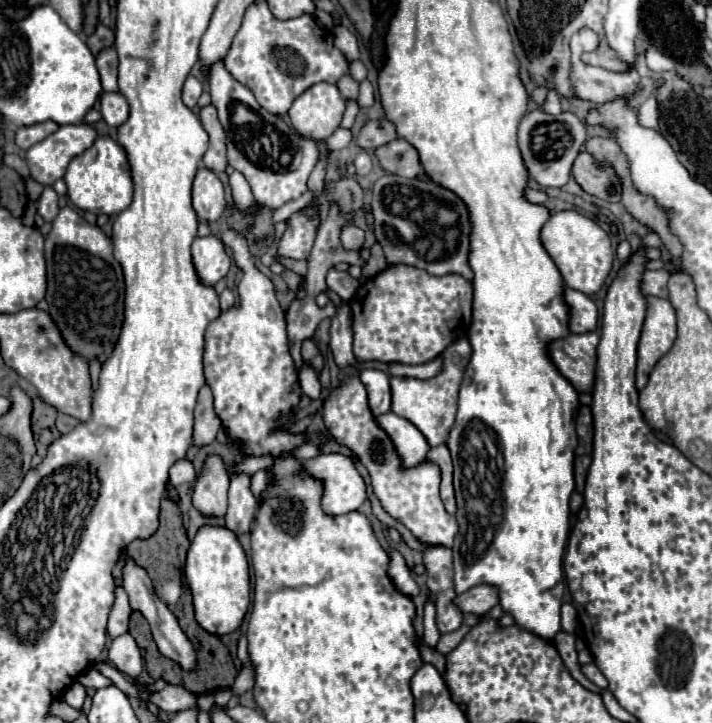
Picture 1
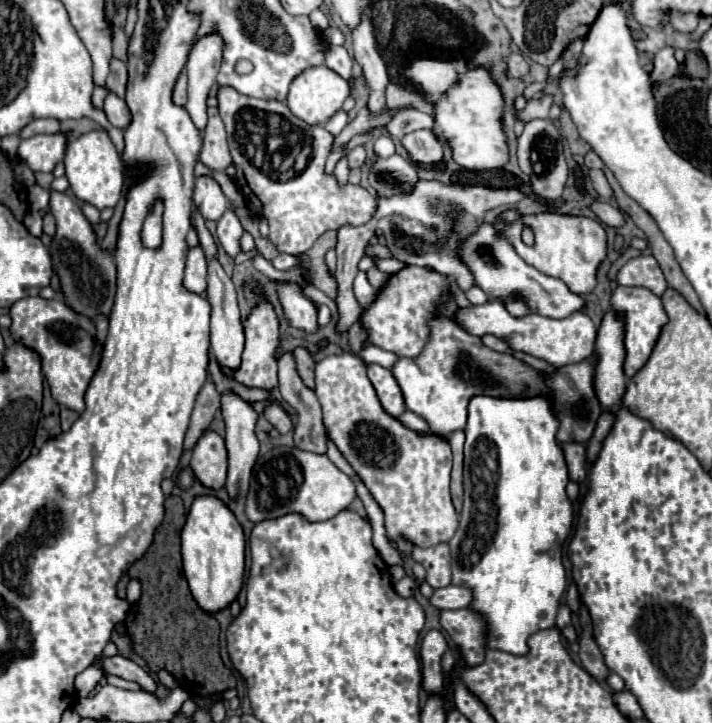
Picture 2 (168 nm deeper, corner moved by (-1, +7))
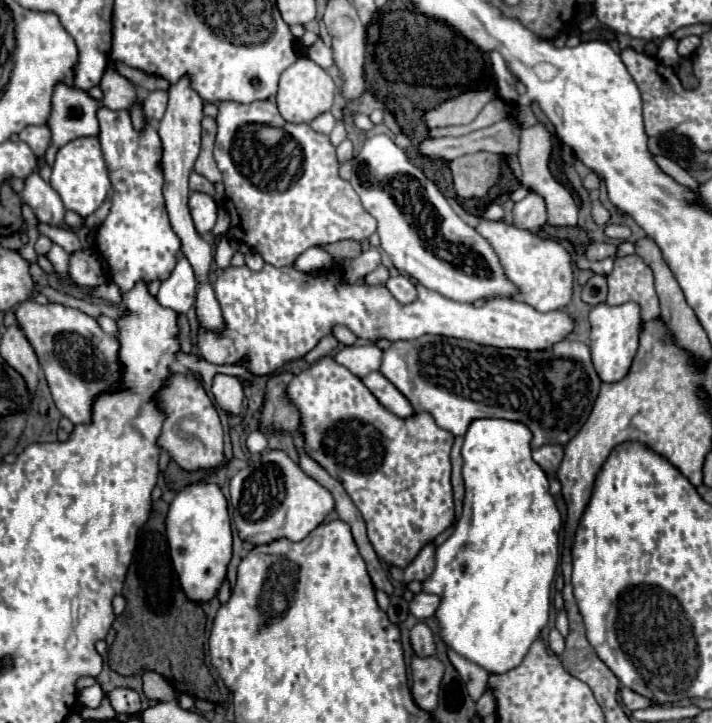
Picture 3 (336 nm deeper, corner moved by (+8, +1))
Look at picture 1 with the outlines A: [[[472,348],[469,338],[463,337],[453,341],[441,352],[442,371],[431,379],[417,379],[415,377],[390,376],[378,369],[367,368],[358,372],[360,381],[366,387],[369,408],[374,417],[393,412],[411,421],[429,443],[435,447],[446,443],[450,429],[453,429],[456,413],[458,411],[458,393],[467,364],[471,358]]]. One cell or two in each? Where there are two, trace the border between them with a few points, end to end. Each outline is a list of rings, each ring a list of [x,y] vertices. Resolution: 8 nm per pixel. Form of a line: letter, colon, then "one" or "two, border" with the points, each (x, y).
A: two, border (390, 376), (391, 394), (391, 411)

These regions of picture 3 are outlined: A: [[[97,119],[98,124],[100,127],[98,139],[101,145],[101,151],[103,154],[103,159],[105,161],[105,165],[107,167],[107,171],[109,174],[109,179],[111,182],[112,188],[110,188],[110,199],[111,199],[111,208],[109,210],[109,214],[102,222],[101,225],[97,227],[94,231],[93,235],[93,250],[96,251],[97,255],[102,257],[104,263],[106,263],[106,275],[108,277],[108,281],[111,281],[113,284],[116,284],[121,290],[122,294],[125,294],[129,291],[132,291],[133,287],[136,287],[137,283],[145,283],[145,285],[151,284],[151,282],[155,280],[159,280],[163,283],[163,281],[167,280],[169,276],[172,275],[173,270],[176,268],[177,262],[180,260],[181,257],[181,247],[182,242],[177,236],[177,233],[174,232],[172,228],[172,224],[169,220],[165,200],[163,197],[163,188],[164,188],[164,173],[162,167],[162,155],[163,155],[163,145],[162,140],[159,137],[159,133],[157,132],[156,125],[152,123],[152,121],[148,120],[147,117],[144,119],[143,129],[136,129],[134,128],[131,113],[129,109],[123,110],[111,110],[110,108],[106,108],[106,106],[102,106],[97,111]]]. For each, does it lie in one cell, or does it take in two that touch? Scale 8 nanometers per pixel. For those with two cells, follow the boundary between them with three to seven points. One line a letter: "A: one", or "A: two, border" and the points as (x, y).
A: one

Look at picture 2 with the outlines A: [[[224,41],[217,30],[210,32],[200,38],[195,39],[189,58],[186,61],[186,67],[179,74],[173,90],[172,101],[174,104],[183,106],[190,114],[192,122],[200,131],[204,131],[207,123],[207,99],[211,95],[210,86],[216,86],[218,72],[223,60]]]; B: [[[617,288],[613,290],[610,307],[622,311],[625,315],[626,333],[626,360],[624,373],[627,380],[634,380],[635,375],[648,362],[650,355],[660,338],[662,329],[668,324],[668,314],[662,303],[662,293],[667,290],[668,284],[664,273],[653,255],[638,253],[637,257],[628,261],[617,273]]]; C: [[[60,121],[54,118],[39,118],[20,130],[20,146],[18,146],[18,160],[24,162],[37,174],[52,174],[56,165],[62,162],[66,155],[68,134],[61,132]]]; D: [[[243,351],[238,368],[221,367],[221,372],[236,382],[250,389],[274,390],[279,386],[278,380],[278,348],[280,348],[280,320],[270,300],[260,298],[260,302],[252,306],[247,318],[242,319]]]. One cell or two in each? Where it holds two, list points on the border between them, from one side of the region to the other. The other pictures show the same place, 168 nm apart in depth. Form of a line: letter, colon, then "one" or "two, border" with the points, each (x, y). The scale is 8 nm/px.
A: two, border (184, 70), (187, 77), (187, 99), (183, 107)
B: two, border (619, 285), (647, 287), (661, 296)
C: two, border (58, 131), (38, 133), (22, 139)
D: one

